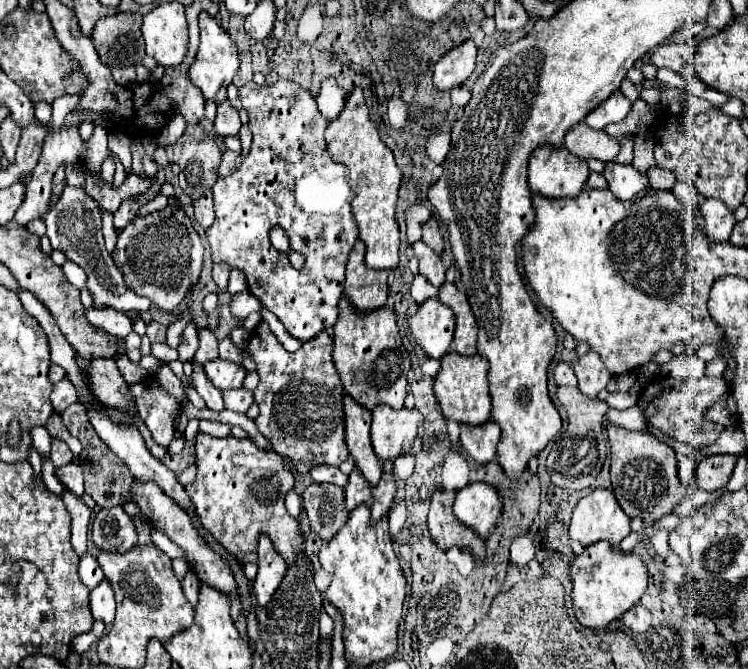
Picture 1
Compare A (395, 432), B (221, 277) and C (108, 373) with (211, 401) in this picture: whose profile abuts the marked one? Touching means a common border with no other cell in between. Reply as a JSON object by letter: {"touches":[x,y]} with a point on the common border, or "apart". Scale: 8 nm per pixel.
{"A":"apart","B":"apart","C":"apart"}

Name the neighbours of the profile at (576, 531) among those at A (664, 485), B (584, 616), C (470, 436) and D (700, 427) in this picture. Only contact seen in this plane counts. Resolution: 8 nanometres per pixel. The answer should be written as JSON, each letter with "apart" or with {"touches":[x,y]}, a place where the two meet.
{"A":{"touches":[619,504]},"B":{"touches":[600,541]},"C":"apart","D":"apart"}

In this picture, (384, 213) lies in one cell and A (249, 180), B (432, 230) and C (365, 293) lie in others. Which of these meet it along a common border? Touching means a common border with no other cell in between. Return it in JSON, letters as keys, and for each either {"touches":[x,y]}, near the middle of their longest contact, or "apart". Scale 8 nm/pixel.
{"A":{"touches":[349,177]},"B":"apart","C":{"touches":[364,257]}}

